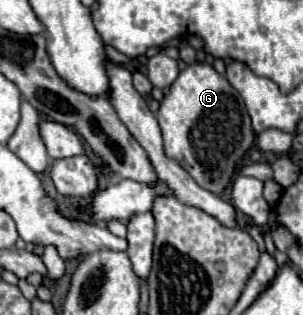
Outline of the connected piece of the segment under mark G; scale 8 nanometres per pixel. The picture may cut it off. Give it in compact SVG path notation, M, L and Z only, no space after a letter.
M205 62L181 70L157 110L157 122L163 132L165 154L177 160L201 188L217 196L231 184L237 164L255 144L255 132L239 92Z

